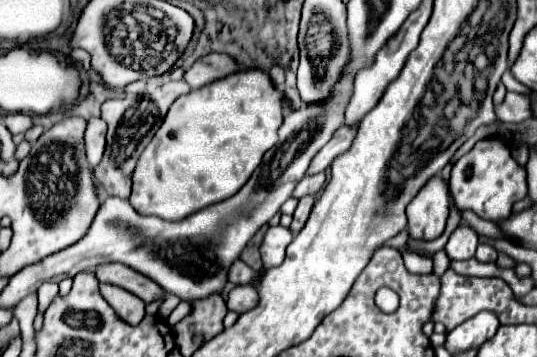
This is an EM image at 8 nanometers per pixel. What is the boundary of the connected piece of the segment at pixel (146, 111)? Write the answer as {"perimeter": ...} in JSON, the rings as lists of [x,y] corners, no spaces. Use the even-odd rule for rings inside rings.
{"perimeter":[[[166,82],[144,94],[128,94],[124,98],[106,100],[102,104],[102,118],[108,122],[108,136],[106,136],[108,144],[106,144],[106,152],[104,152],[100,166],[94,168],[94,174],[110,196],[120,196],[120,198],[130,196],[132,170],[134,170],[142,150],[154,138],[156,130],[160,128],[160,124],[162,124],[166,112],[170,110],[170,106],[174,104],[174,100],[188,92],[190,92],[190,86],[186,82]]]}

